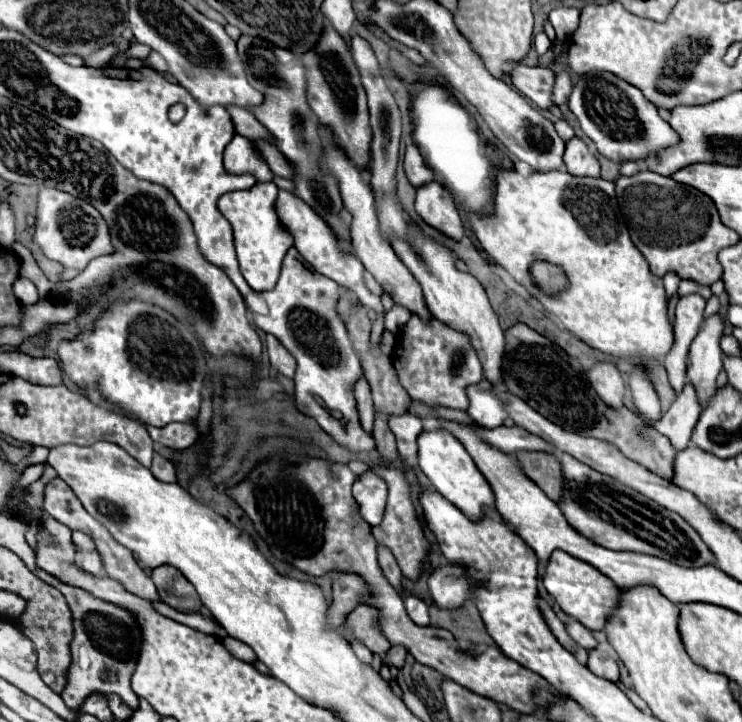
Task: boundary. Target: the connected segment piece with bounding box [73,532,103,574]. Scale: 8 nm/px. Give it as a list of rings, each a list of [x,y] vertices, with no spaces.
[[[73,532],[73,542],[79,544],[77,548],[79,548],[79,552],[81,552],[81,554],[79,554],[81,568],[83,568],[85,572],[97,574],[97,572],[103,568],[103,564],[101,564],[101,558],[99,558],[99,554],[97,554],[95,544],[91,542],[91,538],[89,538],[87,534],[83,534],[83,532]]]

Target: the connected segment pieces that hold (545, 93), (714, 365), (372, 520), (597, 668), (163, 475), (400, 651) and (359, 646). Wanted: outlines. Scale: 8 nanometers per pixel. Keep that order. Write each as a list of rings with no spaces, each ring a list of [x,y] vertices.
[[[519,64],[513,70],[513,84],[515,88],[519,88],[523,96],[533,100],[539,108],[549,110],[551,106],[557,106],[551,98],[553,96],[551,88],[555,86],[555,72],[551,68],[543,68],[543,66],[527,68]]]
[[[713,314],[705,318],[697,336],[691,342],[687,356],[687,380],[697,388],[699,400],[703,406],[715,394],[715,378],[723,368],[723,350],[721,338],[725,330],[725,320],[721,314]]]
[[[370,469],[355,480],[353,496],[359,502],[363,518],[371,526],[377,526],[383,520],[387,494],[388,490],[385,481]]]
[[[599,648],[589,650],[587,668],[593,674],[603,676],[605,680],[611,680],[611,682],[617,682],[619,680],[619,664],[611,656],[607,656],[603,650],[599,650]]]
[[[153,452],[151,472],[153,472],[155,478],[159,478],[159,480],[163,480],[163,482],[175,482],[175,468],[173,468],[171,460],[167,460],[167,458],[161,456],[159,452]]]
[[[391,646],[389,648],[389,652],[385,654],[385,658],[383,658],[383,662],[387,662],[387,664],[391,664],[391,666],[397,666],[397,668],[401,668],[403,666],[403,662],[405,662],[405,658],[407,658],[407,648],[403,648],[403,646]]]
[[[352,640],[351,646],[357,657],[365,664],[372,664],[373,655],[371,651],[358,640]]]

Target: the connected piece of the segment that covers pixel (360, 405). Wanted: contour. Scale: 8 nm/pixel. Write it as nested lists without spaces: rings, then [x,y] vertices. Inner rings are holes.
[[[365,374],[355,382],[355,400],[357,400],[357,412],[359,420],[365,432],[373,432],[373,398],[371,398],[371,386],[367,384]]]

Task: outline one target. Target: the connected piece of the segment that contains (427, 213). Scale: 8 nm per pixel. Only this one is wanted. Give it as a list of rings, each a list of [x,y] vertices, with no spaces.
[[[427,182],[417,188],[415,210],[429,226],[445,232],[455,240],[461,240],[463,222],[453,204],[453,198],[439,182]]]

